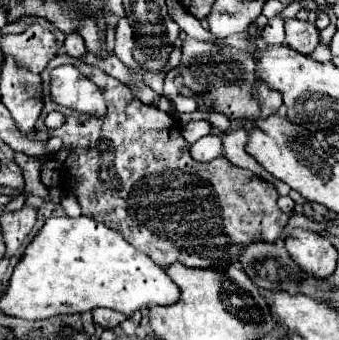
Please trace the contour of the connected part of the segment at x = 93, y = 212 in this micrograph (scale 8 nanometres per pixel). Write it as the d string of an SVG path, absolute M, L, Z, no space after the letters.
M57 54L41 72L43 88L49 82L49 72L69 62L101 86L107 98L107 116L99 120L53 104L47 90L43 90L43 112L59 110L65 116L65 124L49 130L49 136L59 136L69 148L63 174L65 190L77 196L85 216L119 230L159 266L181 262L189 268L225 270L227 260L239 260L243 248L255 240L275 242L283 234L289 216L279 210L279 194L269 182L233 166L225 156L207 164L195 162L189 154L189 142L183 138L175 118L169 118L167 112L151 104L135 100L125 84L101 68L67 54Z

